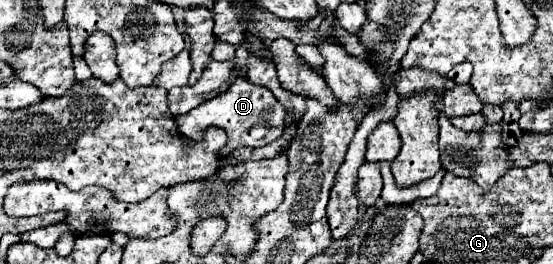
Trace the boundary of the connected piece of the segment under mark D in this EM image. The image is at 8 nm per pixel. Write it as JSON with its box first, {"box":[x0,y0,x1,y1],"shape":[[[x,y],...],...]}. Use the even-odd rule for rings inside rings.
{"box":[176,77,286,157],"shape":[[[238,77],[236,83],[226,93],[210,101],[204,101],[200,107],[194,107],[192,111],[176,117],[176,125],[180,133],[186,135],[188,139],[202,137],[208,127],[224,129],[228,135],[228,143],[220,151],[220,157],[224,157],[236,147],[264,147],[276,141],[284,131],[284,117],[286,117],[286,111],[282,103],[278,103],[278,99],[272,95],[270,89],[252,85],[246,79]]]}

